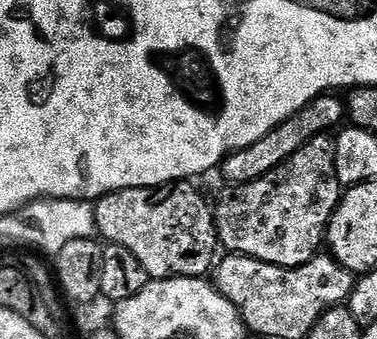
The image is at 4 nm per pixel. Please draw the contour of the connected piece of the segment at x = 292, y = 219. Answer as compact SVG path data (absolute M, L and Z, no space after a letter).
M320 134L311 144L303 144L295 156L283 160L279 168L267 172L259 180L251 180L238 186L229 184L215 201L217 241L226 246L229 254L241 254L267 264L295 268L302 266L322 253L325 232L335 208L341 202L343 188L339 176L335 176L335 141L329 134Z

